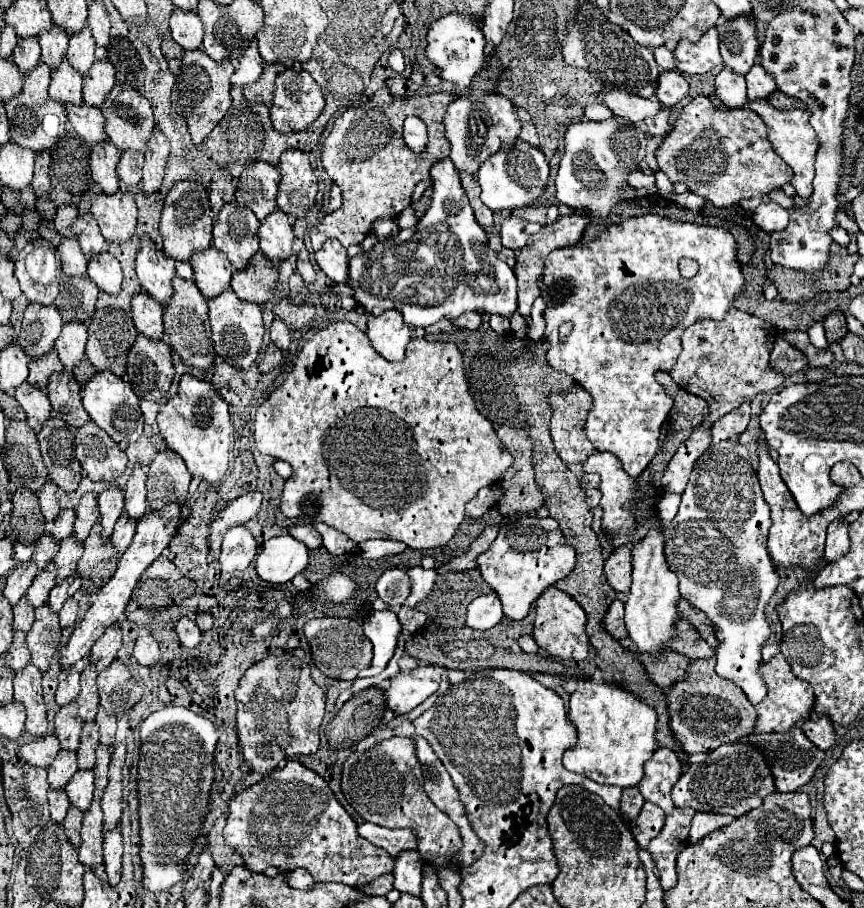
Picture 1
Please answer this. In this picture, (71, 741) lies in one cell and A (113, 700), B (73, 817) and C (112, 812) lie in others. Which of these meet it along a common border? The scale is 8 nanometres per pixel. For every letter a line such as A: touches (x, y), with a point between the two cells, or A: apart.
A: apart
B: apart
C: apart

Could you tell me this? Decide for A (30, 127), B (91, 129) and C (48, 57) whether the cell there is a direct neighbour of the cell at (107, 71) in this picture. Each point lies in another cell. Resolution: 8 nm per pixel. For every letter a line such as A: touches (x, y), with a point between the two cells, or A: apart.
A: apart
B: touches (92, 105)
C: apart

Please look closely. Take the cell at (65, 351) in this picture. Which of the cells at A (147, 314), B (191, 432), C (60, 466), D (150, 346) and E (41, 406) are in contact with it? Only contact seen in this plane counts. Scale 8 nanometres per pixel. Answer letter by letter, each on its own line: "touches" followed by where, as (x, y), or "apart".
A: apart
B: apart
C: apart
D: apart
E: apart

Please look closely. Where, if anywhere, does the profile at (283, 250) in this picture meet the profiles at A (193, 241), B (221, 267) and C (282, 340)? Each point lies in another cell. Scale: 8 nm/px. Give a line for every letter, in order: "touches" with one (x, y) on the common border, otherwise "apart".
A: apart
B: apart
C: apart

